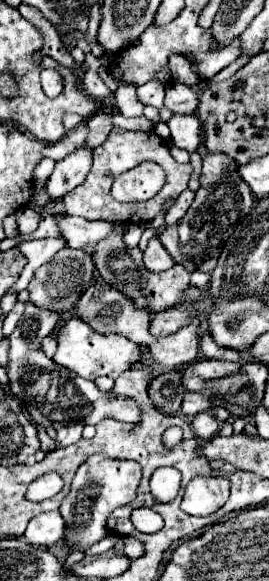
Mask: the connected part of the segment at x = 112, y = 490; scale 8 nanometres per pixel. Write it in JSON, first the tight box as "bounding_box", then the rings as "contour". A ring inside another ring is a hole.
{"bounding_box":[60,455,140,551],"contour":[[[92,455],[80,469],[72,481],[72,489],[60,505],[60,515],[66,523],[62,545],[68,551],[80,549],[86,551],[94,543],[106,537],[106,519],[108,515],[122,505],[128,505],[136,499],[136,489],[140,485],[140,465],[134,461],[108,459],[100,455]]]}

